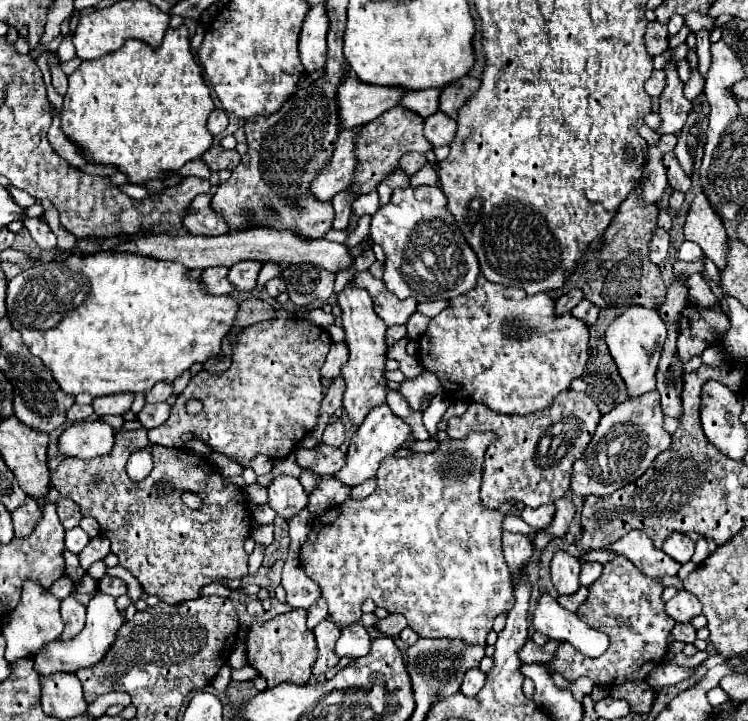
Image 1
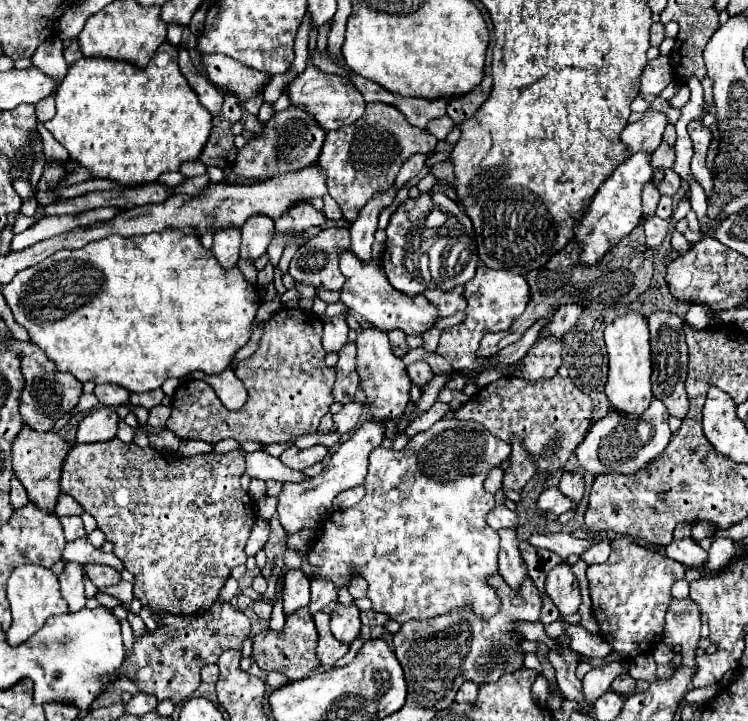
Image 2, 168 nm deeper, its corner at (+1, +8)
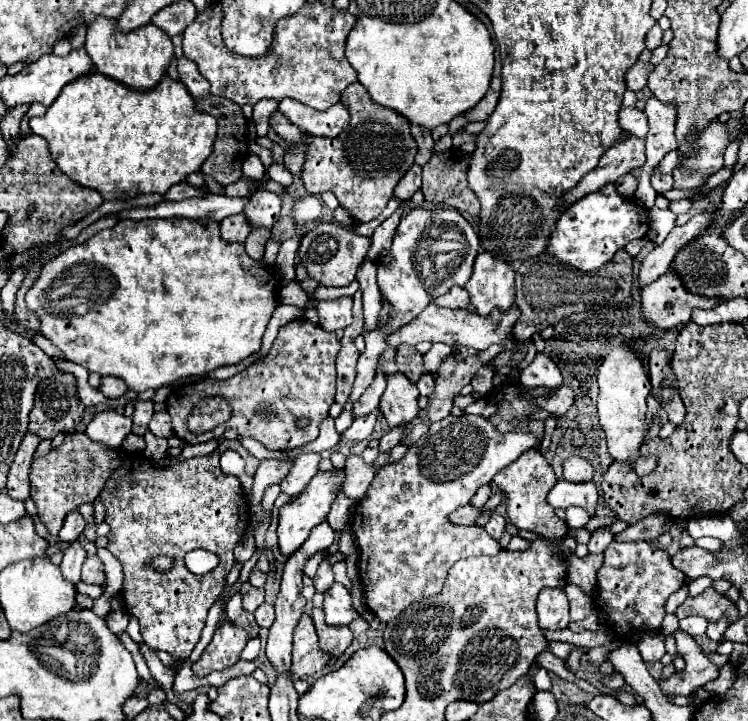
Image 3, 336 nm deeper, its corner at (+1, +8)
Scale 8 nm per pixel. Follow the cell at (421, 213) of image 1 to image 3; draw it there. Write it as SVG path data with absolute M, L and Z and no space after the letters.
M414 208L408 216L402 218L390 252L378 262L378 284L382 300L392 306L390 310L392 318L388 318L388 322L382 328L370 331L370 334L362 332L366 350L358 358L356 382L350 392L350 398L344 404L342 414L336 418L336 430L340 434L346 432L348 426L354 422L352 404L360 400L364 390L372 384L378 358L388 346L386 338L390 336L390 332L412 322L434 298L446 294L452 286L464 286L468 282L468 276L472 274L476 254L478 254L478 236L474 228L462 218L460 212L452 208L440 208L440 210Z

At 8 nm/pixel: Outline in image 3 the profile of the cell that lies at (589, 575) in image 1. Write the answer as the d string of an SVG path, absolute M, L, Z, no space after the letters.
M598 528L592 532L592 538L590 538L590 544L588 544L588 550L590 554L600 554L604 552L604 548L614 540L614 534L610 532L610 528Z

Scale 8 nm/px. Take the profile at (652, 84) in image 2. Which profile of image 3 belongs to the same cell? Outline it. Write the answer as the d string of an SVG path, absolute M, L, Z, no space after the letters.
M638 62L634 64L632 68L628 68L626 72L626 86L632 90L632 92L640 92L644 86L646 86L646 80L648 80L648 74L654 70L654 66L650 62Z

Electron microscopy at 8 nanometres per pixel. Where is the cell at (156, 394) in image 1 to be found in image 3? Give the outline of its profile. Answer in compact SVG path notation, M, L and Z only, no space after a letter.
M136 400L134 406L136 406L136 410L134 410L134 416L132 416L132 420L134 420L132 434L144 436L146 430L148 430L148 422L154 414L154 408L152 408L154 404L152 404L152 400Z

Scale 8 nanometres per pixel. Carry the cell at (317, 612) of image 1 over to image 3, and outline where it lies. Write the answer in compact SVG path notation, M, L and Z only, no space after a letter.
M324 554L324 560L318 566L316 578L314 578L314 586L318 592L326 592L330 586L334 584L334 574L332 574L332 564L328 562L328 554Z

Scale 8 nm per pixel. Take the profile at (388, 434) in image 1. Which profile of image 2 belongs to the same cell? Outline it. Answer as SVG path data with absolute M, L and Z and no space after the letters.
M368 420L364 422L340 448L338 452L332 454L330 464L314 478L308 478L306 482L284 482L282 490L278 494L278 518L280 524L284 526L284 530L288 534L298 532L300 528L308 526L308 528L318 528L324 520L328 518L332 512L332 500L338 492L344 492L348 488L360 486L364 484L366 472L368 472L368 456L374 448L378 448L384 440L386 426L380 420Z

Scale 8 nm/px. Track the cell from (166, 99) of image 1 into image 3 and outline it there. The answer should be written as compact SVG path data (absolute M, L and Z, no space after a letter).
M94 72L94 74L88 74L80 80L74 80L72 84L68 84L62 94L56 98L56 102L48 108L48 112L42 116L42 118L30 118L30 128L34 134L42 136L46 142L48 142L48 152L52 156L52 160L56 160L58 168L70 178L74 180L76 184L80 184L82 188L92 188L96 192L100 192L104 196L104 200L122 200L122 198L134 198L138 194L166 194L168 188L172 188L174 184L180 184L180 182L186 182L186 176L192 174L192 172L198 172L200 166L204 164L206 156L212 154L212 148L214 148L214 140L216 140L216 118L214 116L208 116L208 114L202 114L202 112L196 112L194 108L194 98L188 94L186 86L182 82L174 82L170 80L168 76L164 76L160 80L160 84L154 88L154 90L148 90L148 92L138 92L138 90L132 90L132 88L126 88L124 84L118 84L116 80L112 78L104 78L102 74Z

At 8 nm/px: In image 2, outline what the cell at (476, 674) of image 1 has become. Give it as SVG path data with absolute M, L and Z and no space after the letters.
M464 682L460 686L460 692L456 694L456 702L476 702L476 694L478 694L478 686L472 682Z

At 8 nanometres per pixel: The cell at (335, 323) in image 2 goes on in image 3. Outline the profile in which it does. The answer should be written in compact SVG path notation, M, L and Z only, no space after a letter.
M342 296L338 300L316 300L316 312L320 326L328 332L338 332L352 322L352 298Z

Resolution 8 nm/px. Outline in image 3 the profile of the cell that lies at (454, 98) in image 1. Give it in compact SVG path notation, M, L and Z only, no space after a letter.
M494 78L492 84L490 84L490 90L488 90L486 96L480 100L480 104L476 104L476 108L472 108L470 112L466 112L464 116L466 116L468 120L472 120L472 122L474 122L474 120L486 120L486 118L494 112L496 104L498 104L500 90L502 90L502 80L500 80L500 78Z

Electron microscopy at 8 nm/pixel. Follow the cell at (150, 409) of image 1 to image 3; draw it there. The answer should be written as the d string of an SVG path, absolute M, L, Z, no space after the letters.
M158 412L158 414L152 416L152 420L150 420L150 432L154 436L158 436L158 438L170 438L170 436L174 436L168 412Z

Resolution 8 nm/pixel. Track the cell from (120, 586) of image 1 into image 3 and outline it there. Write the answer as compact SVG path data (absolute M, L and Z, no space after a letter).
M88 556L82 566L82 582L104 586L104 566L98 556Z

